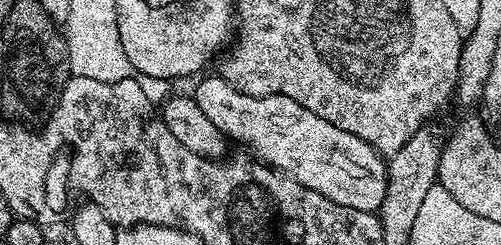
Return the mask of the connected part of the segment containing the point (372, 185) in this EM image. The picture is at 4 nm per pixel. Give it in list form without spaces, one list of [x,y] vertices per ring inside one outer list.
[[[219,74],[202,77],[193,91],[207,120],[230,141],[245,144],[266,165],[281,170],[329,200],[360,211],[378,211],[386,195],[388,167],[384,157],[361,137],[315,115],[291,97],[251,97],[227,84]]]

